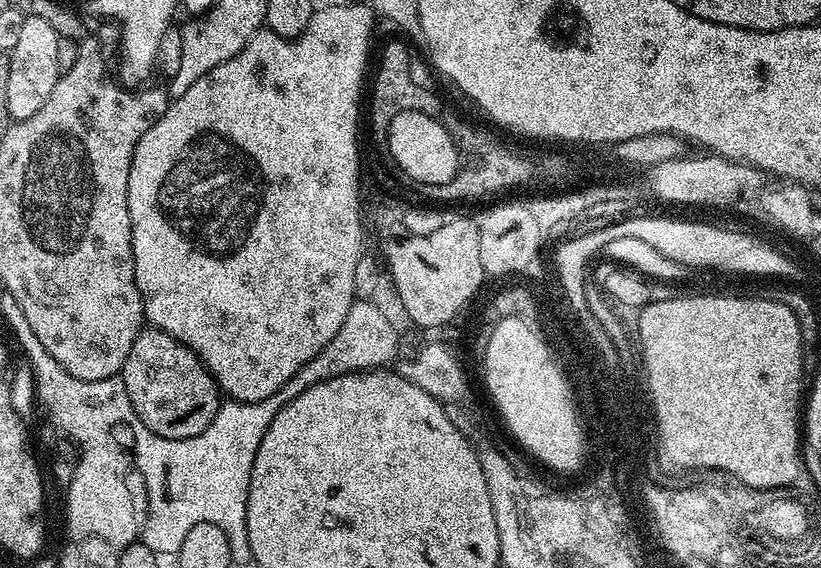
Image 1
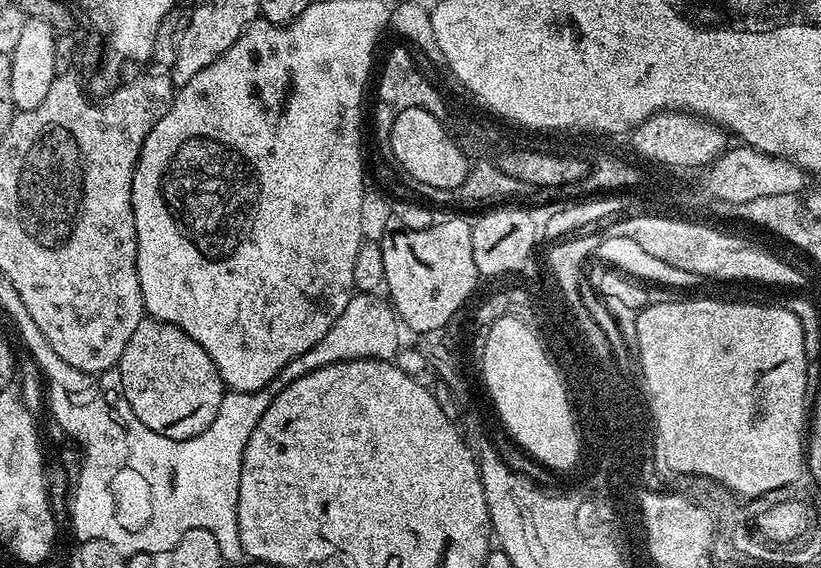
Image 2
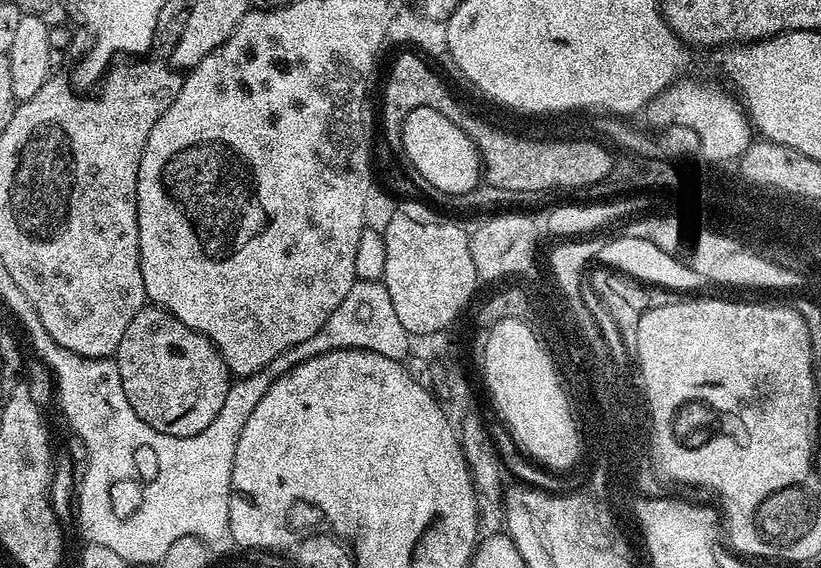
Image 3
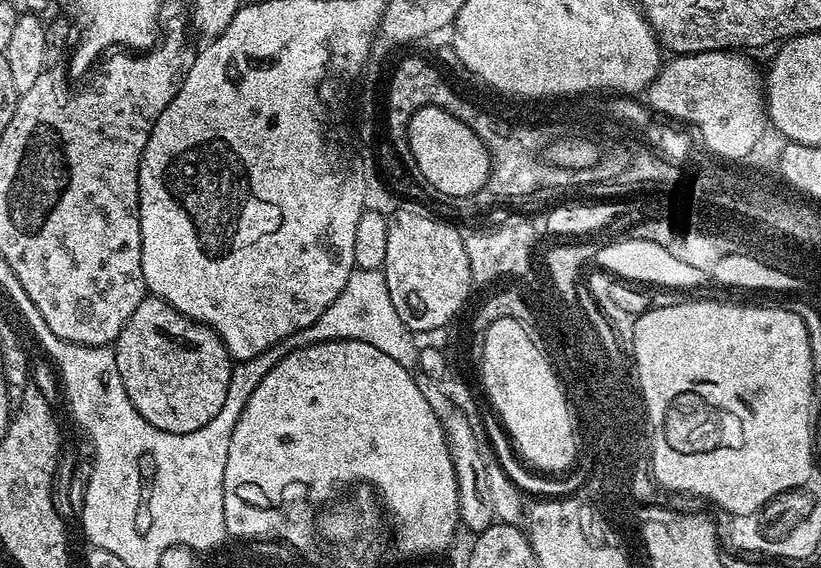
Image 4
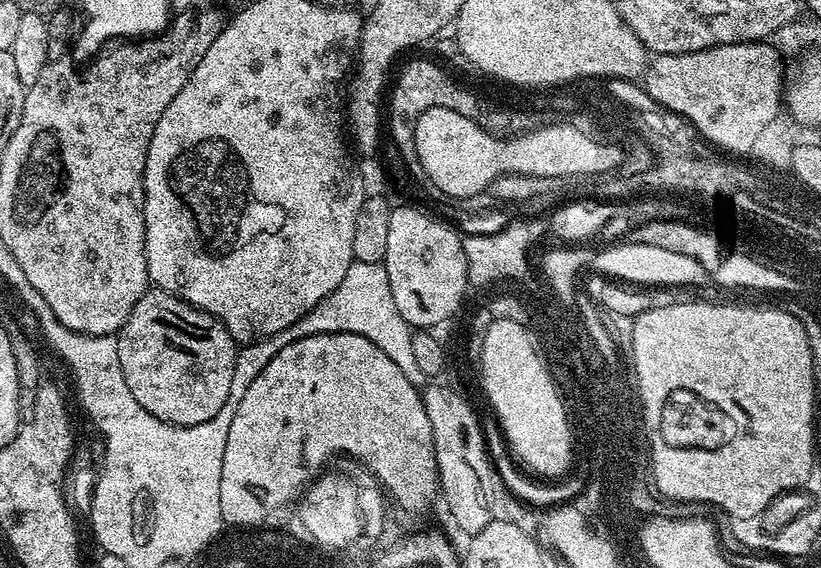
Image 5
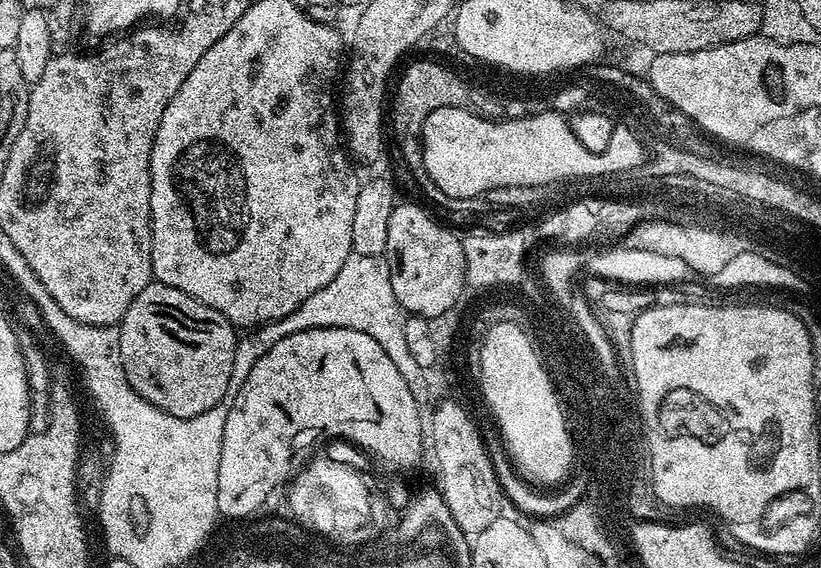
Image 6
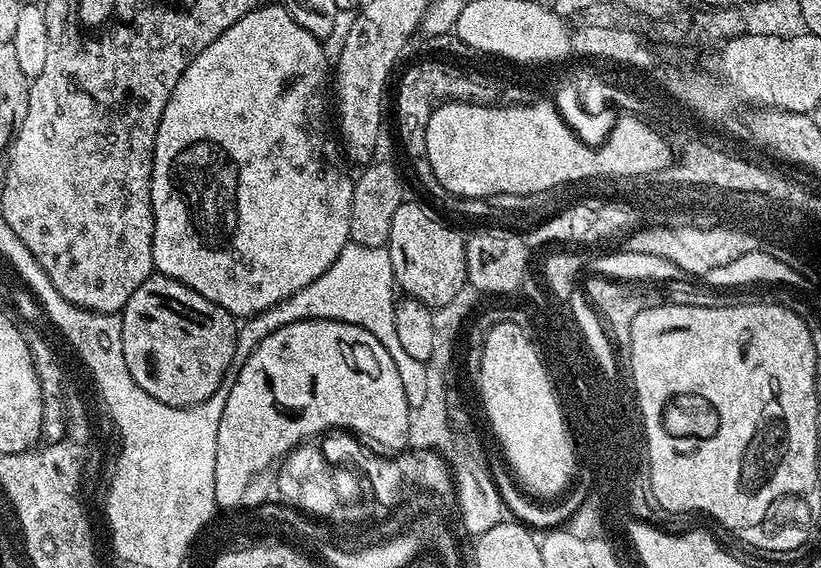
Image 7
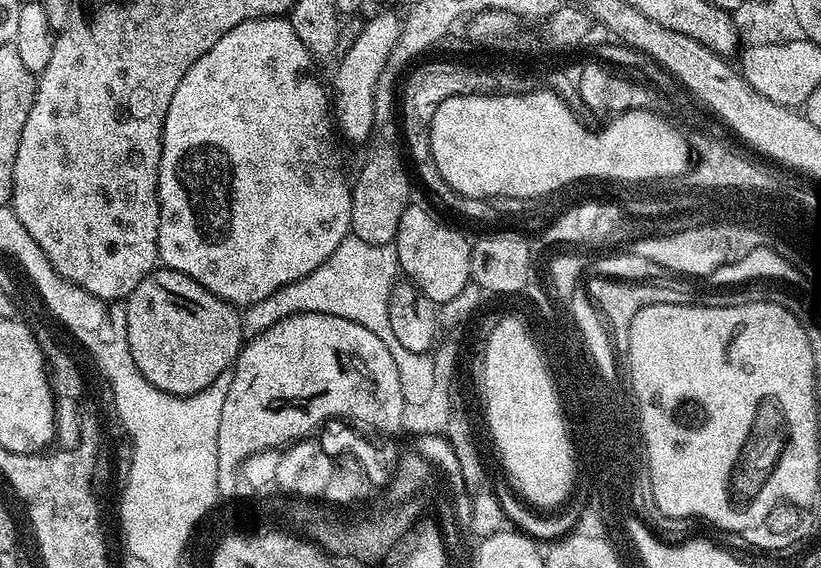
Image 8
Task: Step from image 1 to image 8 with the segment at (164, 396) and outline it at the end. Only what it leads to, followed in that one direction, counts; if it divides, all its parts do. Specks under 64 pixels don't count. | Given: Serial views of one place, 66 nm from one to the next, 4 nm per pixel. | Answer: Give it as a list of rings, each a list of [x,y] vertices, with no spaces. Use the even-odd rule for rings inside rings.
[[[157,266],[152,272],[138,282],[138,286],[126,298],[124,313],[126,314],[126,338],[128,349],[146,382],[150,382],[158,390],[171,396],[193,396],[214,378],[229,371],[235,365],[240,349],[245,343],[244,328],[240,325],[240,316],[233,305],[222,298],[210,294],[194,278],[182,274],[173,268]]]

